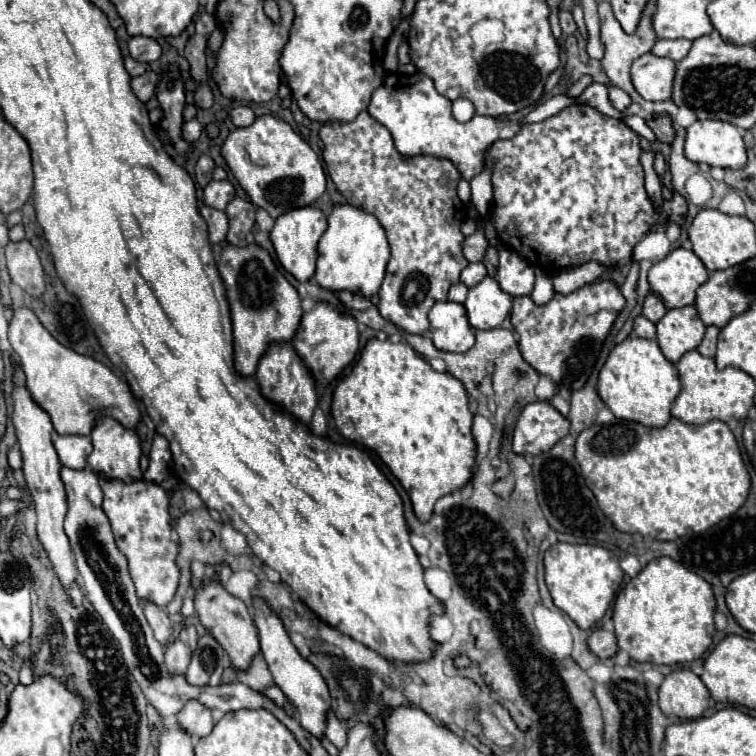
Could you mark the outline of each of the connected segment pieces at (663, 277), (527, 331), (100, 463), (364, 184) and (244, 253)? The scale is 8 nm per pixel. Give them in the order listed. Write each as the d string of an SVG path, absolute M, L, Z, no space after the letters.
M675 248L649 270L649 284L667 308L683 308L695 302L695 290L709 278L707 268L693 250Z
M597 280L571 294L559 294L539 306L529 296L513 298L511 324L519 334L519 352L537 374L545 374L559 390L581 390L589 380L601 346L611 332L619 312L625 308L625 298L613 280Z
M101 416L91 430L91 442L93 442L93 452L87 456L87 462L95 472L103 472L107 478L119 478L123 482L132 482L143 478L143 474L139 470L141 440L137 436L137 430L121 426L111 416Z
M361 112L353 122L323 122L323 124L321 124L321 130L319 130L319 138L323 140L323 146L325 146L325 148L323 148L323 162L327 164L327 172L329 172L331 180L335 182L337 190L347 198L349 204L361 206L363 210L375 214L377 220L381 222L381 226L383 226L385 232L387 232L387 240L389 240L389 246L391 246L391 260L389 260L389 264L387 264L385 280L383 280L383 284L381 284L381 288L379 288L379 312L381 312L381 316L387 318L389 322L393 322L395 326L403 328L403 330L409 332L409 334L423 334L423 332L427 332L427 330L429 330L427 312L431 310L431 306L433 306L435 302L447 300L447 290L449 290L449 286L455 284L455 282L459 282L461 270L469 264L469 262L465 260L465 256L463 256L463 240L465 240L465 238L463 238L463 234L461 234L461 230L459 230L461 222L463 222L465 216L467 216L467 206L463 206L463 202L457 198L457 182L459 182L459 178L461 178L459 170L453 166L451 160L441 160L441 158L435 158L435 156L429 156L429 154L427 154L427 156L411 156L409 160L403 160L403 156L397 152L397 148L395 148L395 144L393 144L391 132L389 132L383 124L379 124L373 116L369 116L369 112Z
M259 244L247 246L225 246L217 262L219 274L227 288L233 322L233 344L235 344L235 370L243 376L253 376L259 358L273 342L289 342L299 328L303 310L297 290L277 270L273 258Z

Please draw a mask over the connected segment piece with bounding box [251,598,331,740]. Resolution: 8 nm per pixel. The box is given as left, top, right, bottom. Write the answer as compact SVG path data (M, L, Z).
M253 598L251 600L251 612L253 612L253 620L255 626L259 630L259 642L261 642L261 652L263 658L273 674L275 684L285 692L285 696L291 700L291 704L297 708L299 714L299 722L305 730L309 730L315 738L323 738L325 736L325 726L327 726L327 712L331 710L331 694L329 688L325 684L325 680L321 678L321 674L317 672L317 668L307 662L297 648L291 644L289 634L285 630L285 626L281 624L281 620L271 612L269 604L265 598Z

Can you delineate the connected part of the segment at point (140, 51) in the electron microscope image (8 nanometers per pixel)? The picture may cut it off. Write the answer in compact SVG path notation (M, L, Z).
M133 36L129 40L129 54L139 62L155 62L161 56L161 50L157 40L145 36Z

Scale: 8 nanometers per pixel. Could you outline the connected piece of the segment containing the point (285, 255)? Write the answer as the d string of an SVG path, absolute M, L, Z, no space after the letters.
M303 206L295 210L287 210L275 220L275 226L271 230L271 242L275 246L277 258L281 266L293 274L299 282L307 282L315 274L315 262L317 262L317 242L323 236L323 230L327 230L327 216L315 208L315 206Z

